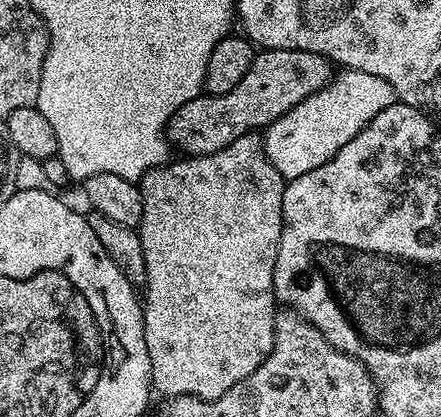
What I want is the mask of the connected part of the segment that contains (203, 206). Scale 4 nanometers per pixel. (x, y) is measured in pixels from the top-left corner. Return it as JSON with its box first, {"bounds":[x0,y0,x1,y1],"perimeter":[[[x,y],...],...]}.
{"bounds":[138,131,286,401],"perimeter":[[[256,131],[234,139],[234,143],[230,143],[230,147],[222,147],[222,151],[214,151],[201,157],[185,156],[180,160],[184,161],[172,159],[156,169],[151,169],[138,182],[142,191],[142,219],[138,232],[142,239],[142,251],[146,255],[146,288],[142,293],[146,351],[150,355],[152,388],[157,394],[161,393],[161,398],[197,397],[203,401],[213,401],[218,399],[218,395],[226,395],[230,387],[242,383],[246,375],[258,371],[258,367],[274,347],[274,327],[278,312],[274,291],[274,263],[278,259],[278,247],[284,226],[282,195],[286,178],[278,171],[278,167],[274,167],[274,163],[270,163],[264,150],[264,138]]]}

